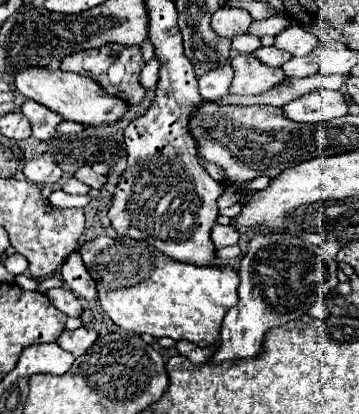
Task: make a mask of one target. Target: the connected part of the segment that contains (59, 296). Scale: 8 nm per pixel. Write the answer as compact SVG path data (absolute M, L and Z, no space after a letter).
M52 288L46 292L50 302L60 310L64 312L66 316L80 316L82 312L82 302L68 290L68 288Z

